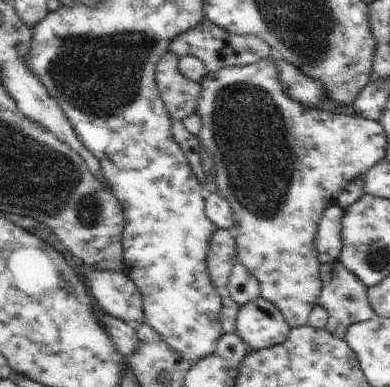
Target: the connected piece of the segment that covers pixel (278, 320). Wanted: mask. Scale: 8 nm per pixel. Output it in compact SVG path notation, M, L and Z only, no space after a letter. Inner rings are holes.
M261 296L240 305L235 322L235 336L240 336L251 351L281 344L291 329L277 306Z

